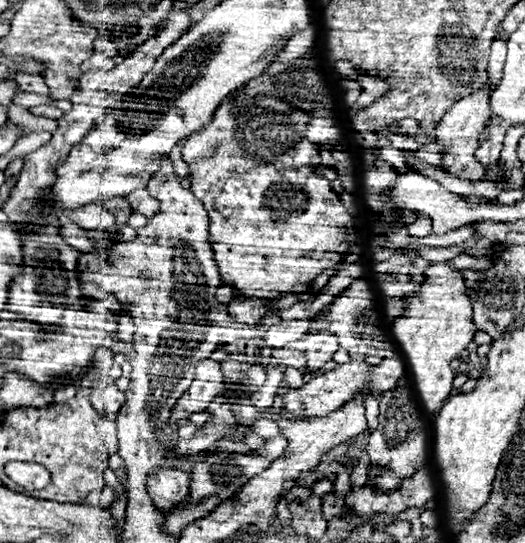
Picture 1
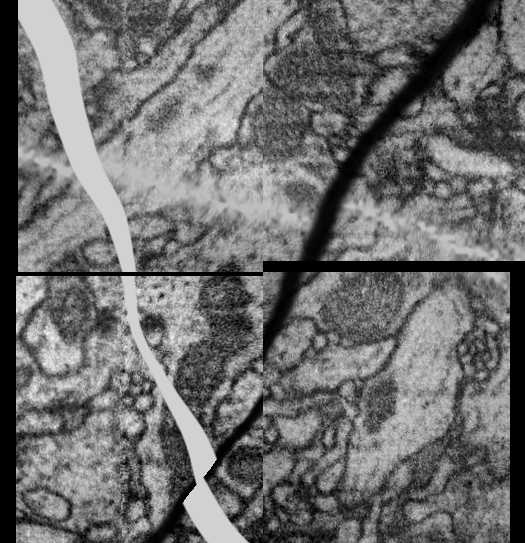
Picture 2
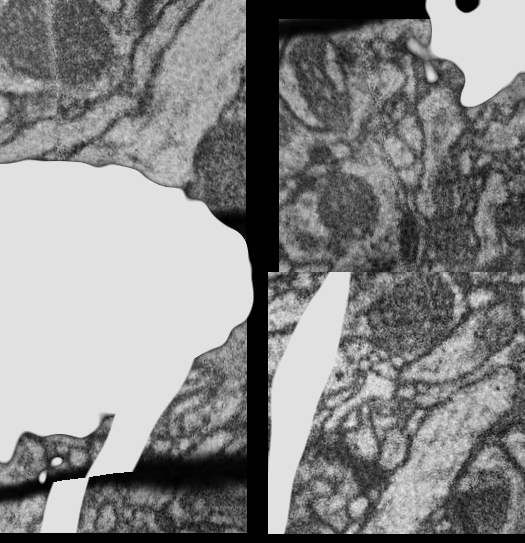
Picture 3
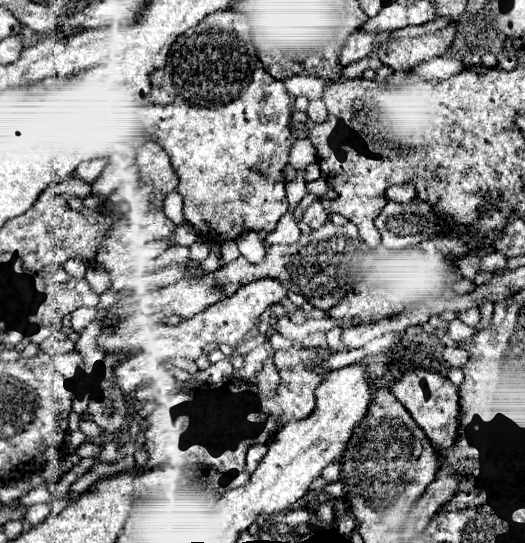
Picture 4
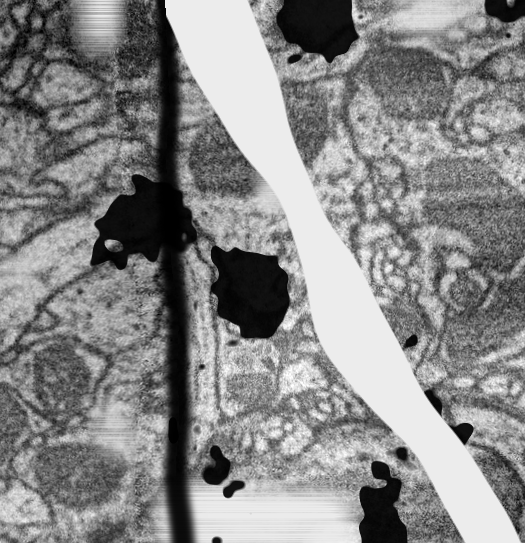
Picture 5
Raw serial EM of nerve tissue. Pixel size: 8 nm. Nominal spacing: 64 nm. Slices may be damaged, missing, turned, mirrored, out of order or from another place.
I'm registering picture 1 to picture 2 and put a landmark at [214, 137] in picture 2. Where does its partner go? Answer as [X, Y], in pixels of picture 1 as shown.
[183, 133]

